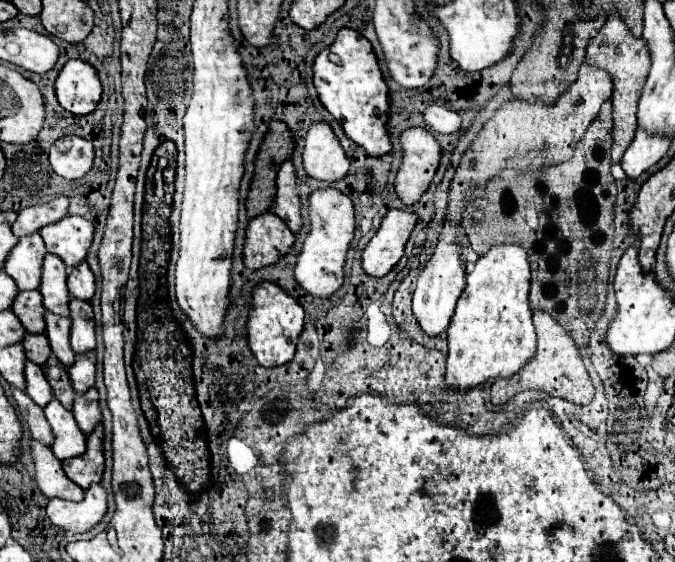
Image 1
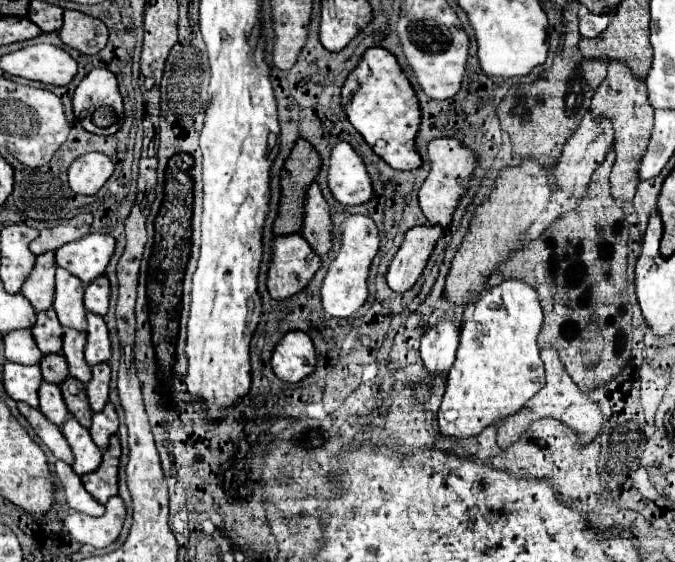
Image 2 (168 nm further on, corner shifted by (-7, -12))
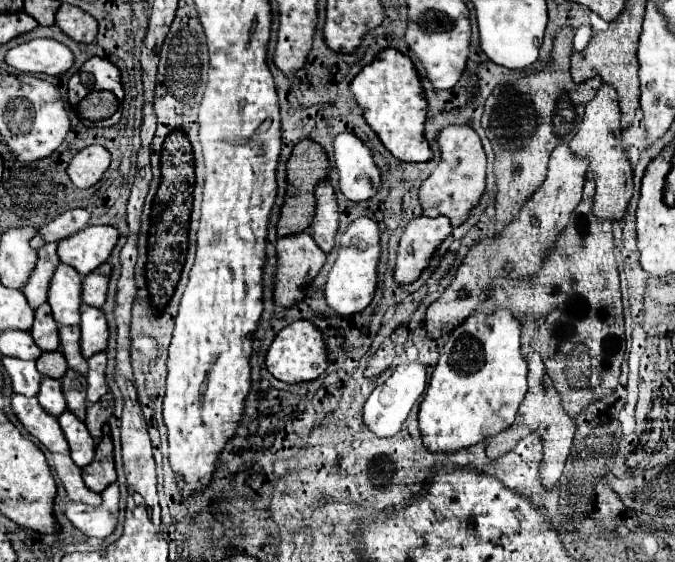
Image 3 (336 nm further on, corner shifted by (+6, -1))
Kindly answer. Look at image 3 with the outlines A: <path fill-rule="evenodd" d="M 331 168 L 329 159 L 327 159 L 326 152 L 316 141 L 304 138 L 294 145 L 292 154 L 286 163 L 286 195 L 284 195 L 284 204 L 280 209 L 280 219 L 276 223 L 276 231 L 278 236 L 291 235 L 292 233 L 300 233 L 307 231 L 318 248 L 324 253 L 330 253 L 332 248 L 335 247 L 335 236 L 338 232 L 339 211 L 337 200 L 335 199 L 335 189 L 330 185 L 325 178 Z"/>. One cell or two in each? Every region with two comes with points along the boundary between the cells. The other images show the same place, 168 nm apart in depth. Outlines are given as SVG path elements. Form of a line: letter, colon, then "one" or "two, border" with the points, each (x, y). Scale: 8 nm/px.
A: two, border (325, 179), (318, 181), (314, 185), (313, 215), (310, 218), (307, 230)

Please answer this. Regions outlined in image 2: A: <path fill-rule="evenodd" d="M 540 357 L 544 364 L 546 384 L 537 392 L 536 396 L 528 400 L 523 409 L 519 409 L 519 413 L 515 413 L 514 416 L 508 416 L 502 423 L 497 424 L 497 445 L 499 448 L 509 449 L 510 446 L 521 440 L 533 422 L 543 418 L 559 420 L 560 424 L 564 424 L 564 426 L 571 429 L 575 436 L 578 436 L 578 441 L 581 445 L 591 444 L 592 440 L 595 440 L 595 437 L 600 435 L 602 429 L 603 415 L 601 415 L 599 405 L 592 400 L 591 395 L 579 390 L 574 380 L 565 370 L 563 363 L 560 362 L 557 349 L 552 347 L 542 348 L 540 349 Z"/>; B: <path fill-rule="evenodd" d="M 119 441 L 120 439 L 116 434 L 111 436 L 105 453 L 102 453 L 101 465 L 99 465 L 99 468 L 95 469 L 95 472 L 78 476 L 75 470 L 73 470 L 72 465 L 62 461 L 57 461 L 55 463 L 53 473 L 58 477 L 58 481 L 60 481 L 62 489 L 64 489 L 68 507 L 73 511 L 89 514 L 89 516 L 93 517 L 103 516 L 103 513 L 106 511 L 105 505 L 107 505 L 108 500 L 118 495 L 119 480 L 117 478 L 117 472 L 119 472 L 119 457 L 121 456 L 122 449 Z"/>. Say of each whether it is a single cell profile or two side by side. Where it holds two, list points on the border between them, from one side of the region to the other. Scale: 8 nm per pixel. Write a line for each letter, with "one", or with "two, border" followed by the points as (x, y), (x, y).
A: one
B: two, border (80, 476), (84, 489), (96, 501), (104, 505)

